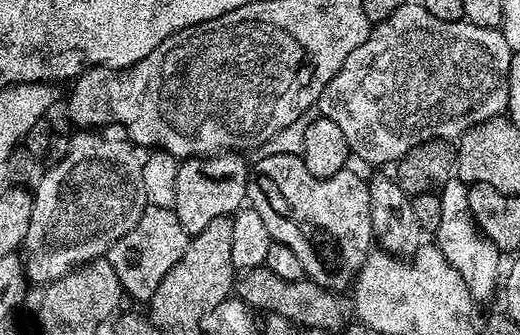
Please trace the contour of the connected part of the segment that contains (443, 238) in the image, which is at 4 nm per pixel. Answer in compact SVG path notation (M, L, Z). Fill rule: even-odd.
M452 178L440 189L440 226L436 233L436 246L444 258L448 258L456 274L464 278L475 301L488 299L493 294L494 287L497 284L499 287L504 276L503 253L479 232L478 223L472 218L472 210L468 206L468 187L457 178Z

